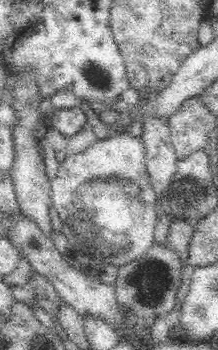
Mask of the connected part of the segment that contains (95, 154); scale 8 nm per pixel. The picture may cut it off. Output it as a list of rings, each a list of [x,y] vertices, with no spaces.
[[[117,132],[116,136],[106,139],[99,139],[84,151],[69,155],[59,163],[56,176],[49,179],[51,185],[51,200],[56,208],[62,224],[69,226],[67,222],[73,218],[75,210],[77,214],[83,214],[83,210],[79,207],[75,208],[73,198],[75,192],[79,190],[79,186],[83,186],[85,182],[92,180],[105,180],[105,178],[131,178],[131,182],[141,186],[141,196],[153,196],[153,189],[151,188],[151,181],[149,181],[149,173],[146,165],[146,150],[144,142],[140,137],[131,136],[128,132]]]

